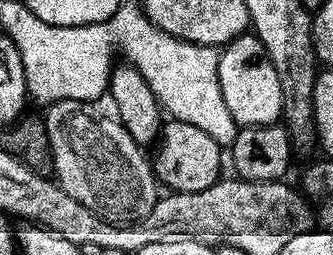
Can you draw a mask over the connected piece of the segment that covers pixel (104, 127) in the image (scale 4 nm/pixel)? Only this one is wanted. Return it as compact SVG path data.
M60 100L48 105L46 112L49 113L44 113L43 119L53 155L55 179L62 190L71 194L71 198L75 198L75 202L83 202L83 206L99 214L99 218L112 224L134 224L150 212L151 206L155 206L159 198L159 181L153 175L150 157L141 153L144 152L142 145L133 141L120 120L112 115L100 116L99 113L93 112L93 108L92 103L83 100Z

